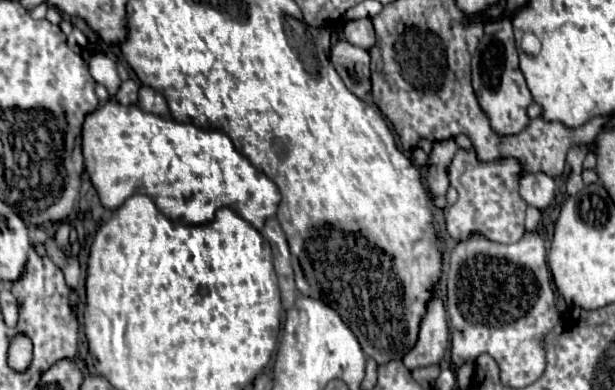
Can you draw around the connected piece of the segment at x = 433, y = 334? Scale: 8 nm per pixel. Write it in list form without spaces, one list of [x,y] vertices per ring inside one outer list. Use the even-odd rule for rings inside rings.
[[[438,285],[430,287],[432,297],[426,307],[426,315],[420,323],[420,335],[418,343],[408,351],[404,357],[404,365],[410,369],[410,365],[432,365],[438,363],[448,347],[448,323],[446,323],[446,309],[442,305],[440,289]]]

